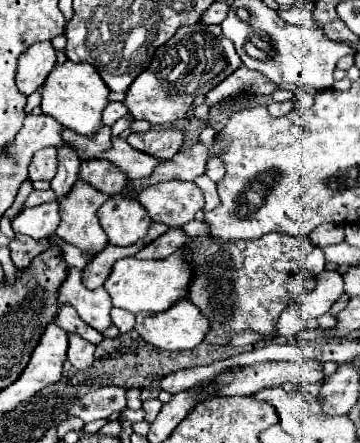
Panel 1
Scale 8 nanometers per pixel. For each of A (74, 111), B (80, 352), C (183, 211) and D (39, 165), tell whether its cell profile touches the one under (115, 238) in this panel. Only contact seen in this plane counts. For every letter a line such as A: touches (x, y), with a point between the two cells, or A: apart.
A: apart
B: apart
C: touches (144, 208)
D: apart

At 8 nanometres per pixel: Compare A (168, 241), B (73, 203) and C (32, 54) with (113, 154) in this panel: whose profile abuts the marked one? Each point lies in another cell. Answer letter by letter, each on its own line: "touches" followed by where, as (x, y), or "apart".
A: apart
B: apart
C: apart

